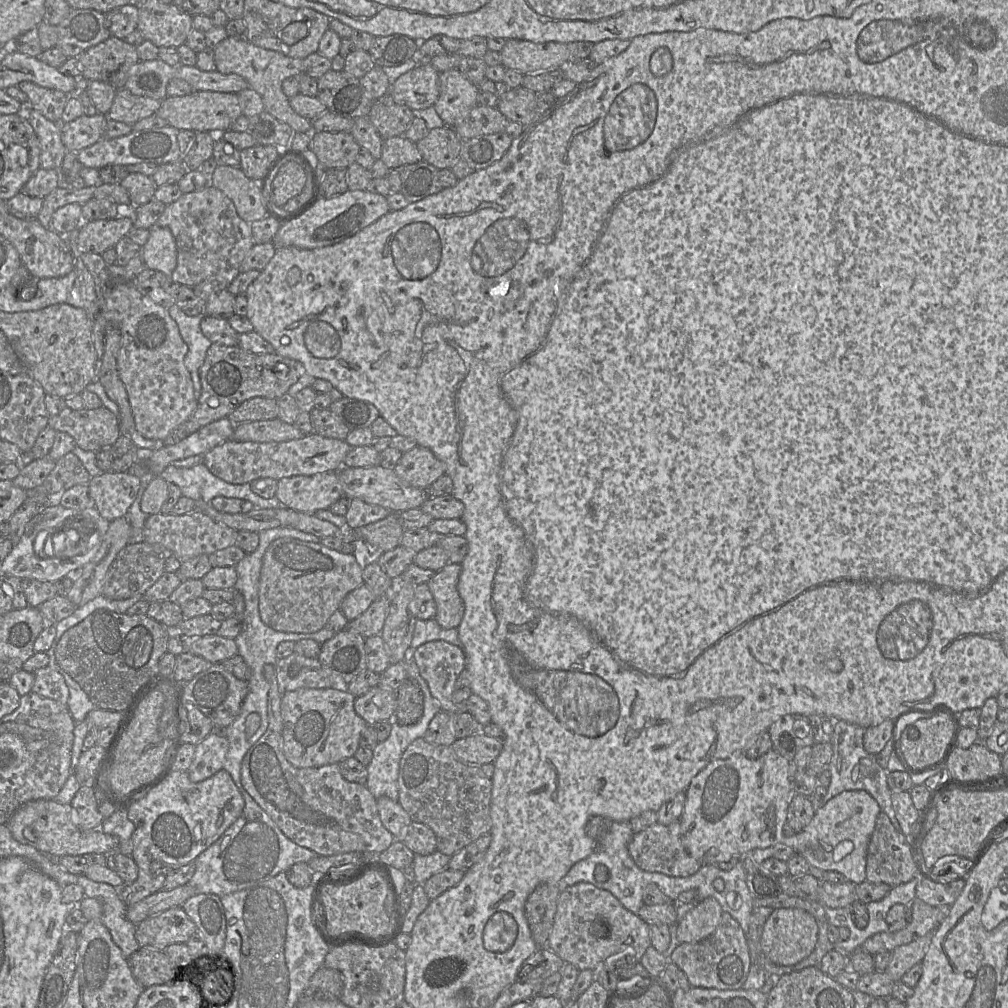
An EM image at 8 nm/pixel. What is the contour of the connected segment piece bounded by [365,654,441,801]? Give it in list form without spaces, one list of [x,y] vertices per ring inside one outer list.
[[[409,654],[404,661],[406,661],[407,664],[408,679],[416,680],[418,682],[419,688],[423,693],[423,715],[421,719],[413,725],[403,726],[392,720],[391,733],[389,737],[384,742],[378,743],[373,749],[373,758],[370,764],[366,767],[368,771],[368,777],[365,785],[376,799],[382,796],[387,796],[394,801],[398,801],[398,775],[401,757],[407,747],[414,740],[424,737],[429,723],[431,722],[433,717],[441,711],[439,702],[437,701],[437,699],[432,697],[427,683],[421,677],[413,656]]]

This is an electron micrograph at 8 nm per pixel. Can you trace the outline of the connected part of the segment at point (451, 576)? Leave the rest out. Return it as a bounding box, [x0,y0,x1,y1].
[428,563,464,629]

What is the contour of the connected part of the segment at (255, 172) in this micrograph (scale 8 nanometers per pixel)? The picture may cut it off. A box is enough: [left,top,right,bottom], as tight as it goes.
[240,144,281,186]

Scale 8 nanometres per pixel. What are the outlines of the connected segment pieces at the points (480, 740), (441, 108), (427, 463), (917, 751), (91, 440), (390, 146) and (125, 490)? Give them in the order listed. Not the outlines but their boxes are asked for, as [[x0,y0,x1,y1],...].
[[451,732,503,766],[433,69,479,127],[394,445,445,490],[901,709,957,770],[48,406,120,452],[380,136,422,172],[89,471,140,522]]

